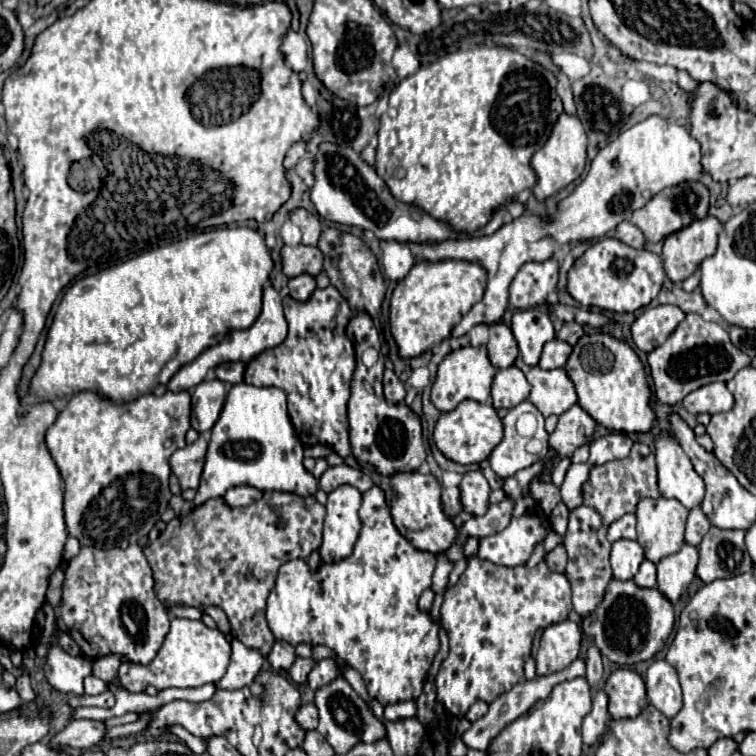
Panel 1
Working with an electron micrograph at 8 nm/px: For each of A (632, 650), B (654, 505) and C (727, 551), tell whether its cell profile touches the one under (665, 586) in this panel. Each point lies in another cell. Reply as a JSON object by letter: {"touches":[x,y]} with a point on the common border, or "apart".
{"A":{"touches":[665,596]},"B":{"touches":[670,554]},"C":{"touches":[696,561]}}

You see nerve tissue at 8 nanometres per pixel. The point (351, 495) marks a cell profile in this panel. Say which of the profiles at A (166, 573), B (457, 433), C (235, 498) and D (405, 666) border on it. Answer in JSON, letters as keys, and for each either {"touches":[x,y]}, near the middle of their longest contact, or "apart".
{"A":{"touches":[322,526]},"B":"apart","C":"apart","D":{"touches":[357,537]}}

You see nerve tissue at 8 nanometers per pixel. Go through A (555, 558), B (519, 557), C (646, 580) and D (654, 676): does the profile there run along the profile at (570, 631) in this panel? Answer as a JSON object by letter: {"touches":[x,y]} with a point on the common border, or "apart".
{"A":"apart","B":"apart","C":"apart","D":"apart"}

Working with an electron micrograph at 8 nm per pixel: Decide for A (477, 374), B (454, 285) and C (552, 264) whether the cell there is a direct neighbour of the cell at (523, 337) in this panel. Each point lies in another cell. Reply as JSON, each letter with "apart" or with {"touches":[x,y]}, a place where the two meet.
{"A":"apart","B":"apart","C":{"touches":[529,308]}}

